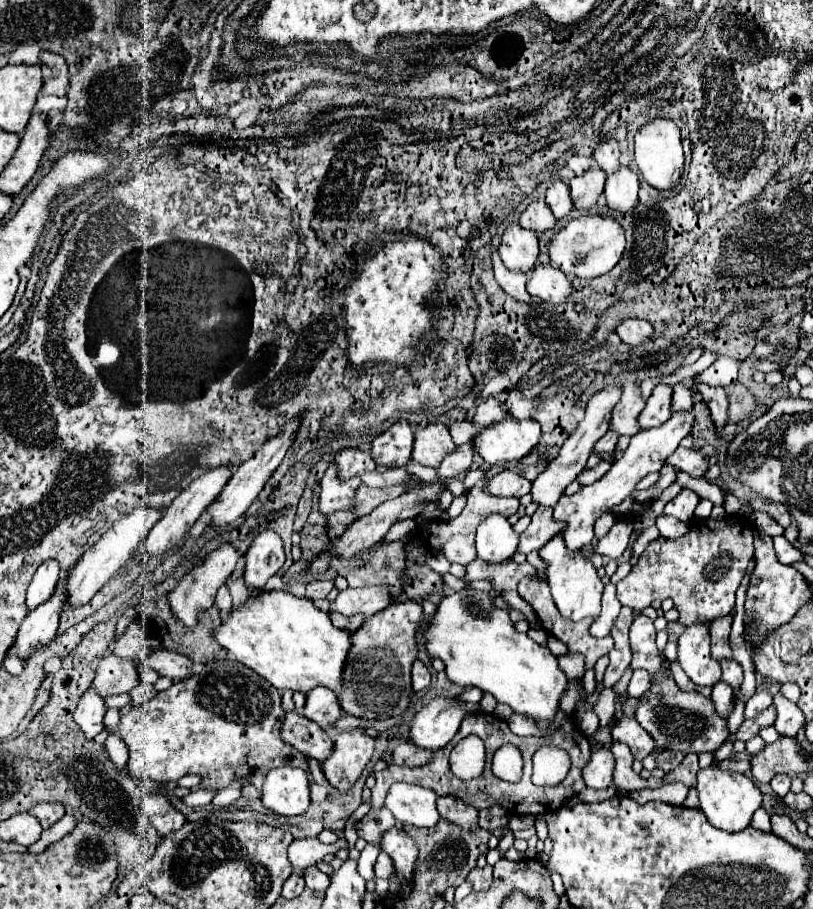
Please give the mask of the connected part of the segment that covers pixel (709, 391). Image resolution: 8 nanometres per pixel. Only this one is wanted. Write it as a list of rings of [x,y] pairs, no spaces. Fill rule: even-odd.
[[[696,385],[698,391],[702,393],[704,401],[708,403],[708,409],[712,413],[712,421],[716,427],[716,435],[720,437],[724,425],[728,423],[728,397],[722,387],[708,387],[708,385]]]

